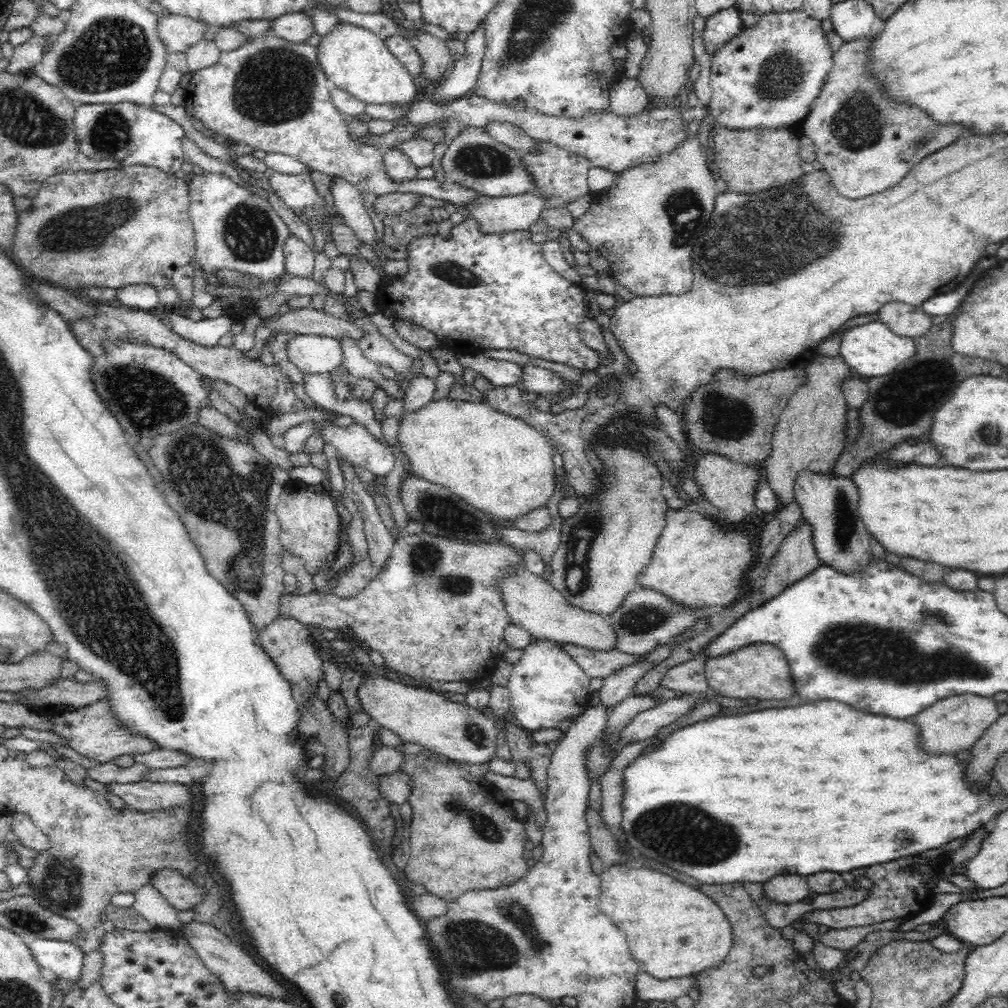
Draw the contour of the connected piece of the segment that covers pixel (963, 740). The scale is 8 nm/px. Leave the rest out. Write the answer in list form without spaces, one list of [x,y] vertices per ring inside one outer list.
[[[972,694],[946,698],[933,704],[914,718],[920,730],[920,750],[928,750],[928,754],[958,754],[962,750],[970,750],[984,731],[1000,718],[994,700]]]

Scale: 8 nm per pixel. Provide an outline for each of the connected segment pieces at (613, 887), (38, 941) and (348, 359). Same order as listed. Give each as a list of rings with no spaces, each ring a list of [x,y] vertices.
[[[612,865],[599,879],[599,909],[616,928],[624,930],[640,971],[658,980],[682,978],[712,968],[728,956],[733,944],[730,923],[723,910],[698,890],[648,866],[630,869]]]
[[[38,937],[27,944],[32,956],[49,977],[76,982],[80,974],[83,952],[68,941]]]
[[[342,337],[337,341],[341,344],[343,353],[341,364],[353,379],[368,378],[376,387],[385,389],[388,396],[394,394],[394,399],[403,398],[405,392],[398,394],[398,386],[402,383],[397,384],[396,381],[384,377],[380,372],[380,366],[364,356],[356,339]]]

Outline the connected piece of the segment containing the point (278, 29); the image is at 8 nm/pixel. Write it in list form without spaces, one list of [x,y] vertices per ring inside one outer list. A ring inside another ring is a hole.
[[[302,11],[273,18],[269,31],[274,36],[294,44],[306,42],[306,39],[314,32],[310,19]]]

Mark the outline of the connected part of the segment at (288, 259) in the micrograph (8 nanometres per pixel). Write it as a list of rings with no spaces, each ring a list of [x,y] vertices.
[[[290,235],[284,246],[285,272],[288,275],[312,279],[314,253],[300,239]]]

